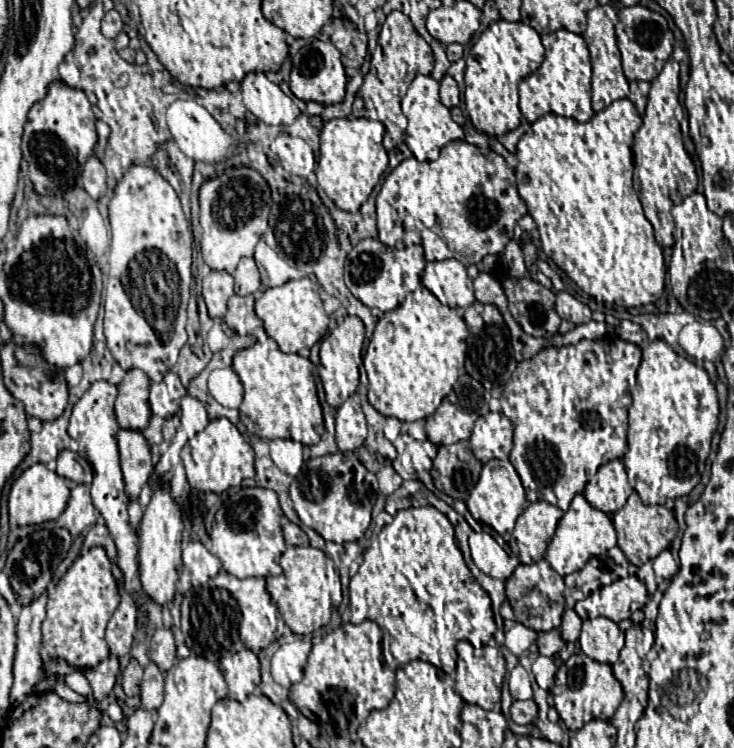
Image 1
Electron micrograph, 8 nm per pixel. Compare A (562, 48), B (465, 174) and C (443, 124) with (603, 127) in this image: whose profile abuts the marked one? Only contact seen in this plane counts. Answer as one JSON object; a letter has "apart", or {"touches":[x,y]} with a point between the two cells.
{"A":{"touches":[564,116]},"B":{"touches":[517,190]},"C":"apart"}

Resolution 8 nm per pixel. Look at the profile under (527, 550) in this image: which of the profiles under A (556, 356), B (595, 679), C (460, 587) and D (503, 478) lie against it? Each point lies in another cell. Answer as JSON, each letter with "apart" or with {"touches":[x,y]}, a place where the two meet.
{"A":{"touches":[555,505]},"B":"apart","C":"apart","D":{"touches":[518,517]}}

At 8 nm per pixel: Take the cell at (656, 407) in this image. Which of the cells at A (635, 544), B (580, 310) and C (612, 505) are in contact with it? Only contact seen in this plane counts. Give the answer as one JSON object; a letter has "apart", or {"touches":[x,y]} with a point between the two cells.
{"A":{"touches":[643,502]},"B":"apart","C":{"touches":[626,475]}}

